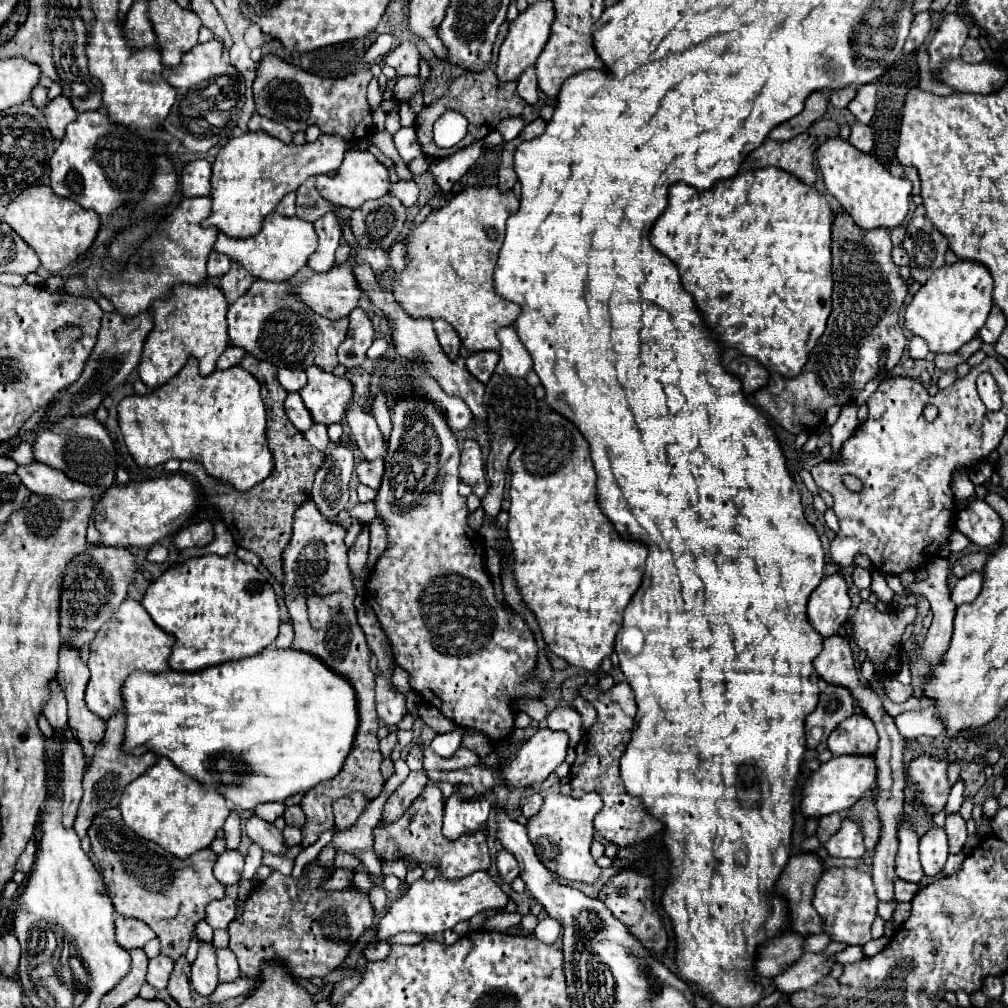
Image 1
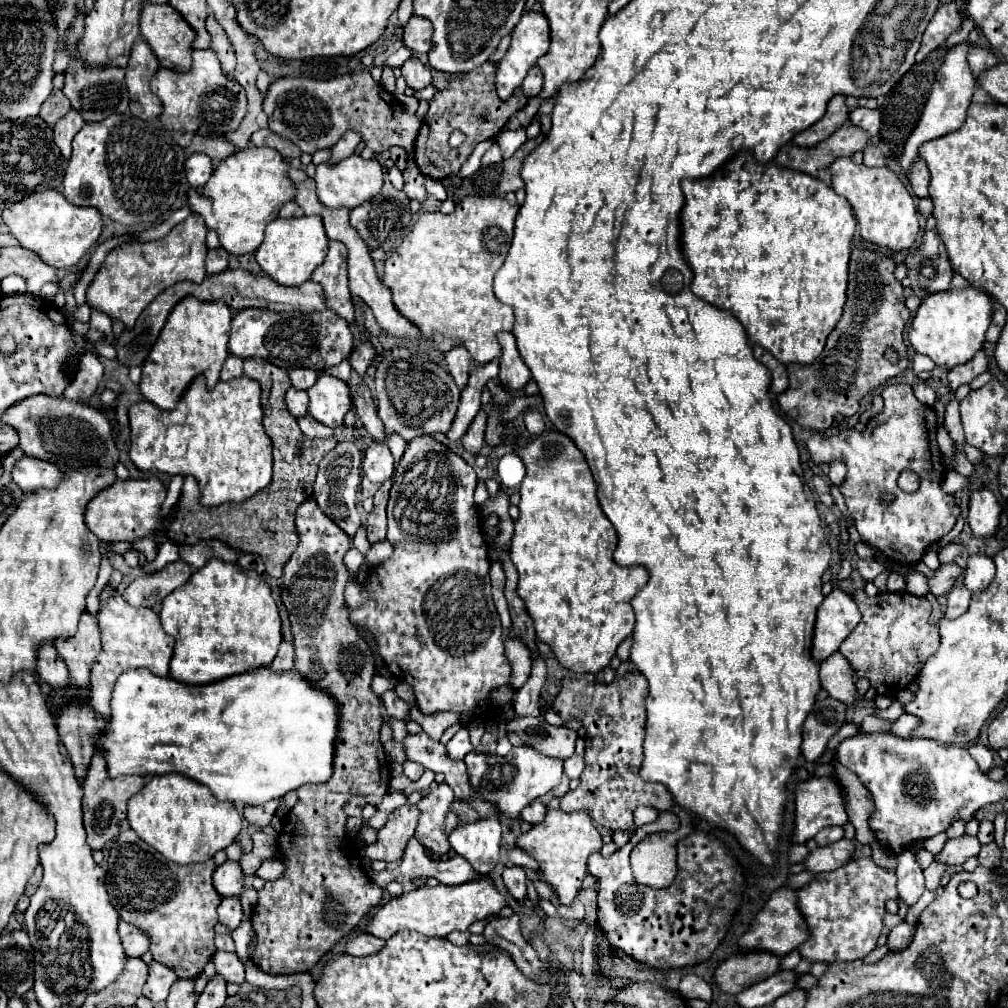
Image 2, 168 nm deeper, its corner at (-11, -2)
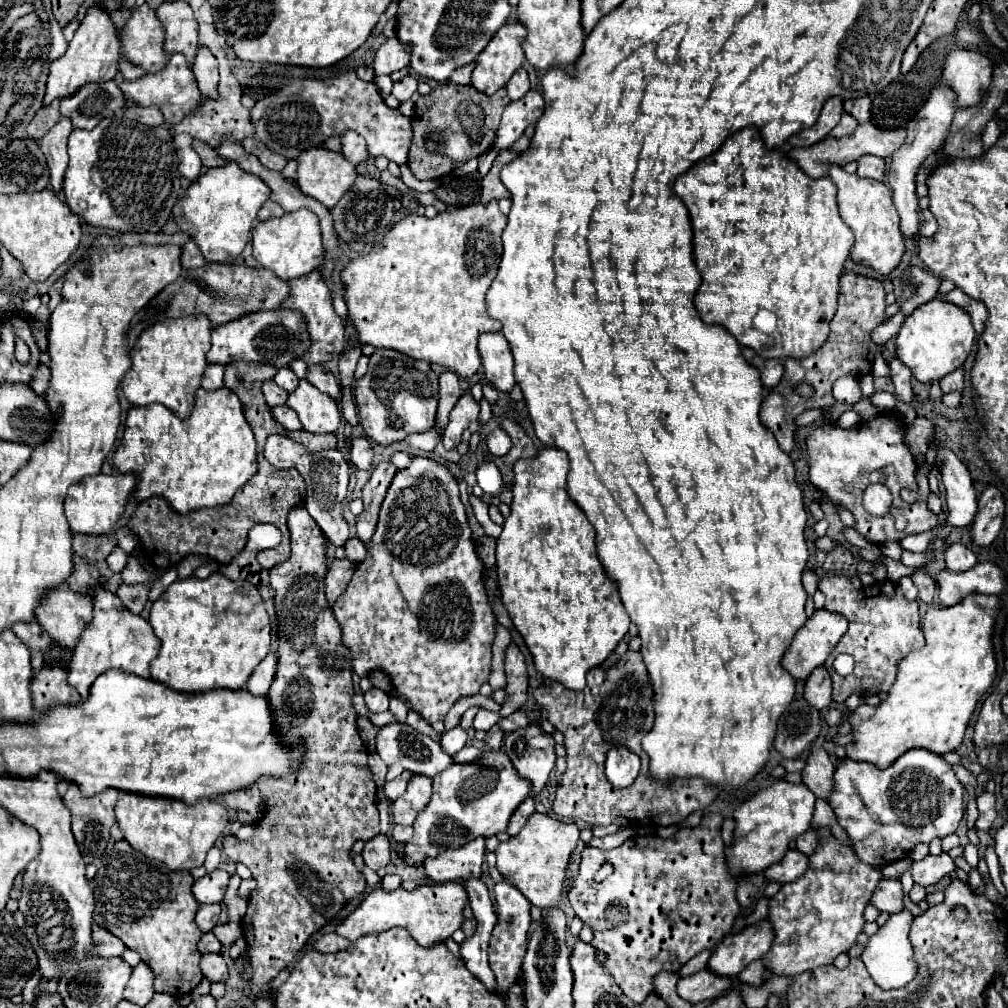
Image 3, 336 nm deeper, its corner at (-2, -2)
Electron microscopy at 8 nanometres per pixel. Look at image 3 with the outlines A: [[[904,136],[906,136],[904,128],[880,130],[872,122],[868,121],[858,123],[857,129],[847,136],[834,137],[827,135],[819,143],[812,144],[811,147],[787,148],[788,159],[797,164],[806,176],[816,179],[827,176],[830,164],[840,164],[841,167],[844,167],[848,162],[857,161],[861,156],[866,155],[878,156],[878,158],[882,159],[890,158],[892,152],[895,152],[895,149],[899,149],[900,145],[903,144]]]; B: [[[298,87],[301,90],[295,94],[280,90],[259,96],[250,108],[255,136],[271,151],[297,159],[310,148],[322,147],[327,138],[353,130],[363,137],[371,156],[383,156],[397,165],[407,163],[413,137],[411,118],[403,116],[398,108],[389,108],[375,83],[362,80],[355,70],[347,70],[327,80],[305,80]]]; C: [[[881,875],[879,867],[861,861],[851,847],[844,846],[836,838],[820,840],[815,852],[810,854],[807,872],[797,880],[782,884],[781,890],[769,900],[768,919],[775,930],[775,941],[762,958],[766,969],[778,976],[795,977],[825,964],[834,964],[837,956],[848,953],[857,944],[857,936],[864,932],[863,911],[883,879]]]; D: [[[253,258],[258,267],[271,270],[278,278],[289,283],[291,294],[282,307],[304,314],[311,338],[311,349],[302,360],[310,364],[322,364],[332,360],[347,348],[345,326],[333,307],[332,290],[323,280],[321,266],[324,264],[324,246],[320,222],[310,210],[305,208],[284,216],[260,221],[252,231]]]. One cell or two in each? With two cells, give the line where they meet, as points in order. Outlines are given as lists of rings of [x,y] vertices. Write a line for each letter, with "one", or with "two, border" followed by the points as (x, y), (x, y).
A: one
B: one
C: one
D: two, border (320, 267), (315, 267), (308, 273), (295, 277), (289, 282)

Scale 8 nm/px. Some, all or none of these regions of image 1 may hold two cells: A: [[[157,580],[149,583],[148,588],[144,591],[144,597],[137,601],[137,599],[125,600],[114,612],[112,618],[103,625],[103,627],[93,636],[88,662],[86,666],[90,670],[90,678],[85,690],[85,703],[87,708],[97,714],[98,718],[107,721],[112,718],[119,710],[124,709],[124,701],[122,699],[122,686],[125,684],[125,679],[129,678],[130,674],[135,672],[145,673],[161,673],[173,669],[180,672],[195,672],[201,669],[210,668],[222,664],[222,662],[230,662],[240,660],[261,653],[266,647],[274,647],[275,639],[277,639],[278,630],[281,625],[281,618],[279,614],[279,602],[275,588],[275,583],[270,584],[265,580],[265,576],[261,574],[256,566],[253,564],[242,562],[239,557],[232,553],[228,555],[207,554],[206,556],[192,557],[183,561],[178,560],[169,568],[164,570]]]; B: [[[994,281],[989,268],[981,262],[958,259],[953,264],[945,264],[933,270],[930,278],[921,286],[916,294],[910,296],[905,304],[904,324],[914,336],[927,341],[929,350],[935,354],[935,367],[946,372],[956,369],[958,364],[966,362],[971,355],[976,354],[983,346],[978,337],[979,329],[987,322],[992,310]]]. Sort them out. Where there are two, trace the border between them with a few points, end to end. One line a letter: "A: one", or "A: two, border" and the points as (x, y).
A: two, border (140, 601), (148, 615), (175, 640), (172, 652), (168, 656), (170, 668)
B: two, border (977, 336), (975, 335), (955, 351), (941, 352), (935, 355)

